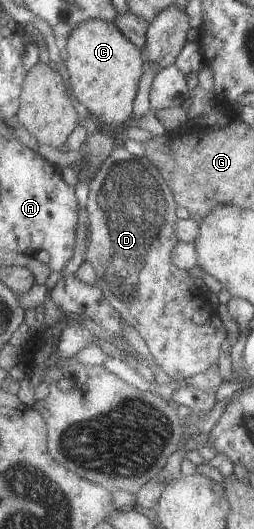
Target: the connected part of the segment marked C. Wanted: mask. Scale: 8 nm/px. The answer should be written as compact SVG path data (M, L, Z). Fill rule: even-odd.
M102 18L89 19L75 25L75 28L72 28L66 40L68 58L65 64L69 71L69 81L76 99L78 99L88 111L95 115L98 124L107 123L112 125L119 132L121 128L134 123L135 101L139 92L142 76L145 72L143 49L138 47L133 41L130 41L130 39L120 31L116 22Z

